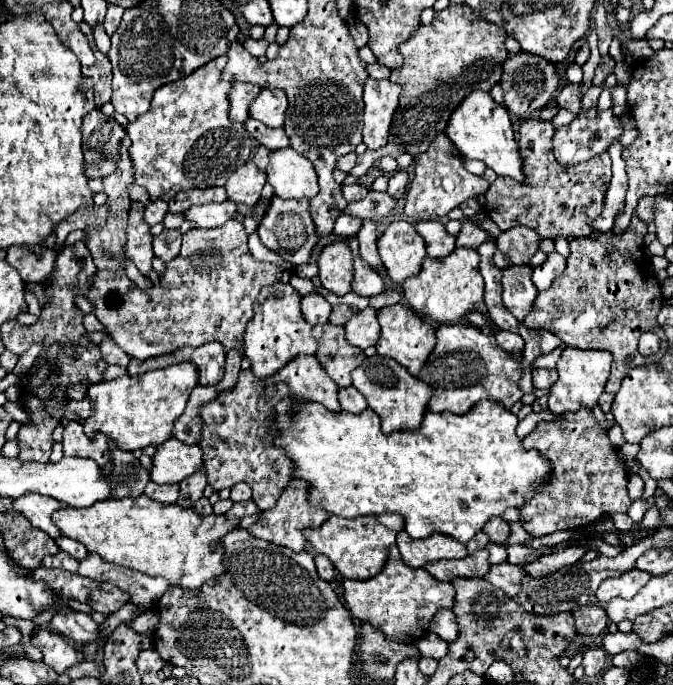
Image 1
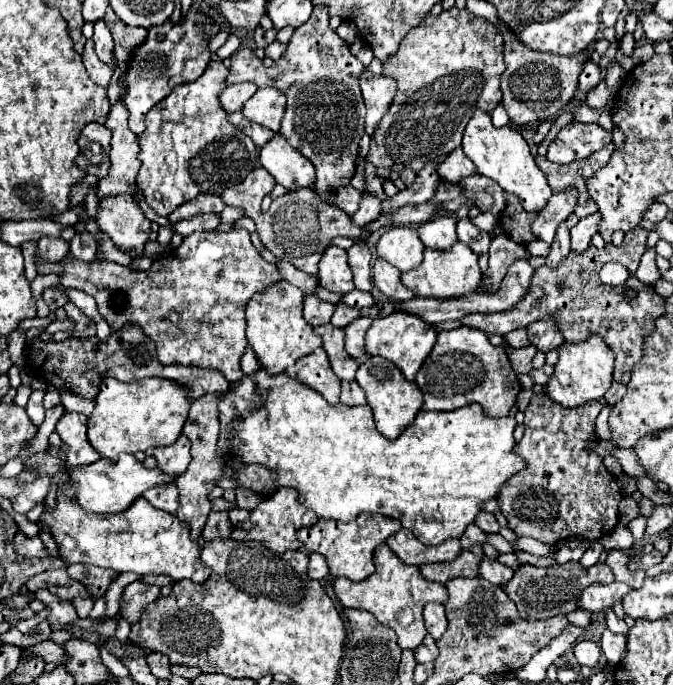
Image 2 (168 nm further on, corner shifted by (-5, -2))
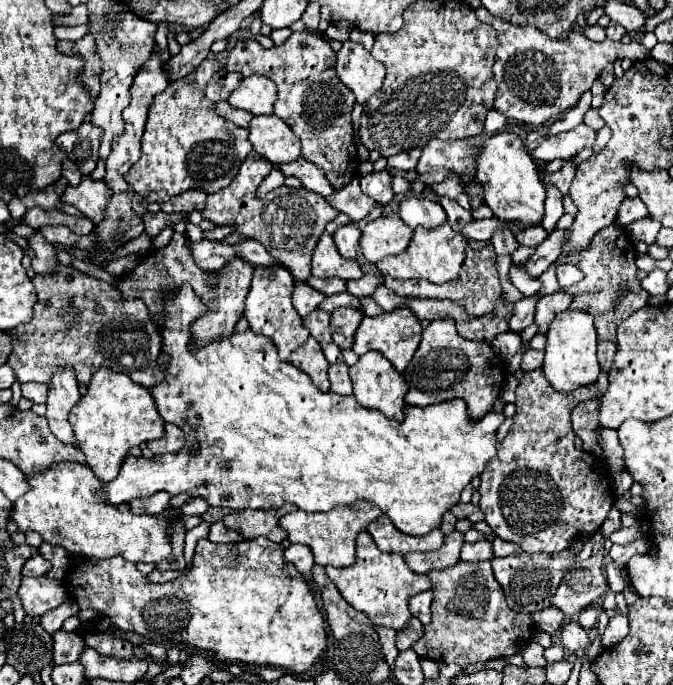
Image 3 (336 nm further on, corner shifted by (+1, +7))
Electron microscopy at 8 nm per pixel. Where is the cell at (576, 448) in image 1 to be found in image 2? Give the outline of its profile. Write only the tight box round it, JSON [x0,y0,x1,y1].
[496,393,622,545]

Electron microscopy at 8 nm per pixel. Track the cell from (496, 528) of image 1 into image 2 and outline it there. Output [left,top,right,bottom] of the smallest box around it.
[474,511,500,533]

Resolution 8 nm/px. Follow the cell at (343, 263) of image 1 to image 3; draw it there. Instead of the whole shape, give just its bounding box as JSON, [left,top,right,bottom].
[312,232,362,280]

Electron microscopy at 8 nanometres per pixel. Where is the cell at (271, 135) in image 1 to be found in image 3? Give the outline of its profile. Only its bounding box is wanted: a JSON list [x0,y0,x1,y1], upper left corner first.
[216,102,252,128]

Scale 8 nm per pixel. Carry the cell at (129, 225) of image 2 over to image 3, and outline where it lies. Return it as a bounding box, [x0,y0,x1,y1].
[62,176,112,224]

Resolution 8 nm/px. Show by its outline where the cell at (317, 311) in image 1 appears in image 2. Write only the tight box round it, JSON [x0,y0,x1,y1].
[304,297,334,327]

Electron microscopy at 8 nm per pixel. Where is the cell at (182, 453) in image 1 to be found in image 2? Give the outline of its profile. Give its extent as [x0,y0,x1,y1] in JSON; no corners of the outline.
[154,435,190,475]

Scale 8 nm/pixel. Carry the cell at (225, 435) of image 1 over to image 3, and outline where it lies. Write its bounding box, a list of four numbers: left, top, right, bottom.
[290,336,330,392]

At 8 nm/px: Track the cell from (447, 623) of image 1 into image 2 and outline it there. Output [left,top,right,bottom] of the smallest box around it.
[424,603,446,639]

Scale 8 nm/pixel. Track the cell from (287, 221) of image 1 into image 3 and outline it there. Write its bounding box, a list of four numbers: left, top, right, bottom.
[204,158,340,280]

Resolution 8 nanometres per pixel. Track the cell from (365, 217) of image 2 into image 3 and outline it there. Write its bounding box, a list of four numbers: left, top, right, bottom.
[360,170,394,204]

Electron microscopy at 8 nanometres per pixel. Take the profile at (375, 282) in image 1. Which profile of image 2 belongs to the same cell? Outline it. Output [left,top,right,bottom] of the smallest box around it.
[348,245,372,291]

